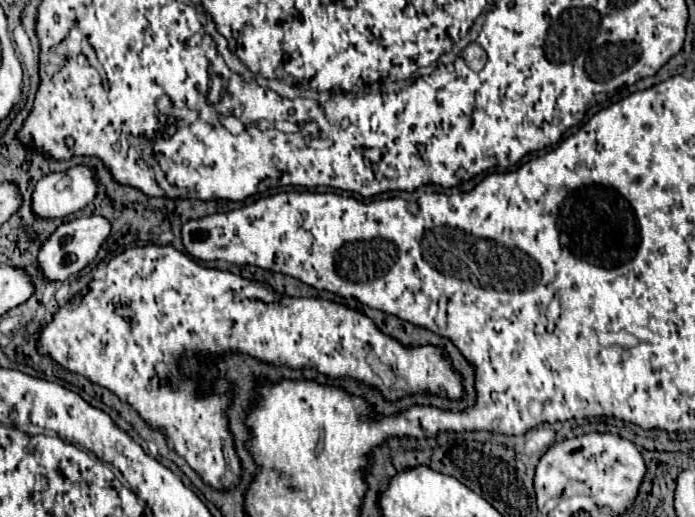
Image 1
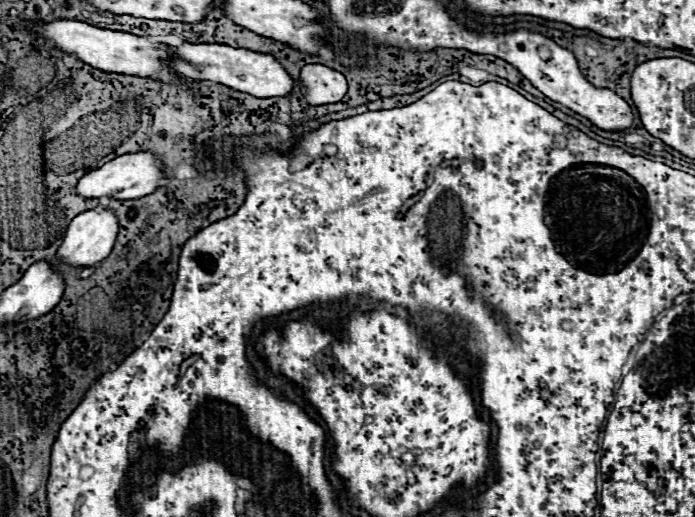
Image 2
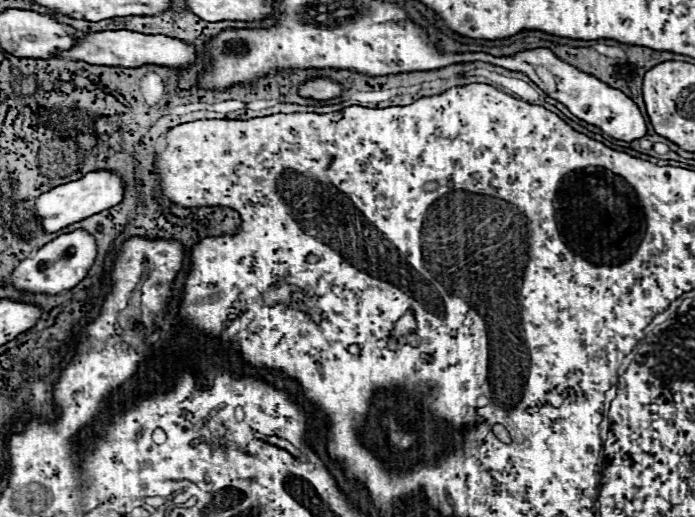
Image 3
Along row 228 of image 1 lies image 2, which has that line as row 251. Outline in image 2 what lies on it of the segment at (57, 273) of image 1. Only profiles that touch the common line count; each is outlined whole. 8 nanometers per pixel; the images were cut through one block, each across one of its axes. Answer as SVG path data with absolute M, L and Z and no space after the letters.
M112 210L82 212L68 224L64 240L56 252L56 260L70 268L92 268L110 254L116 234L118 234L118 218Z

